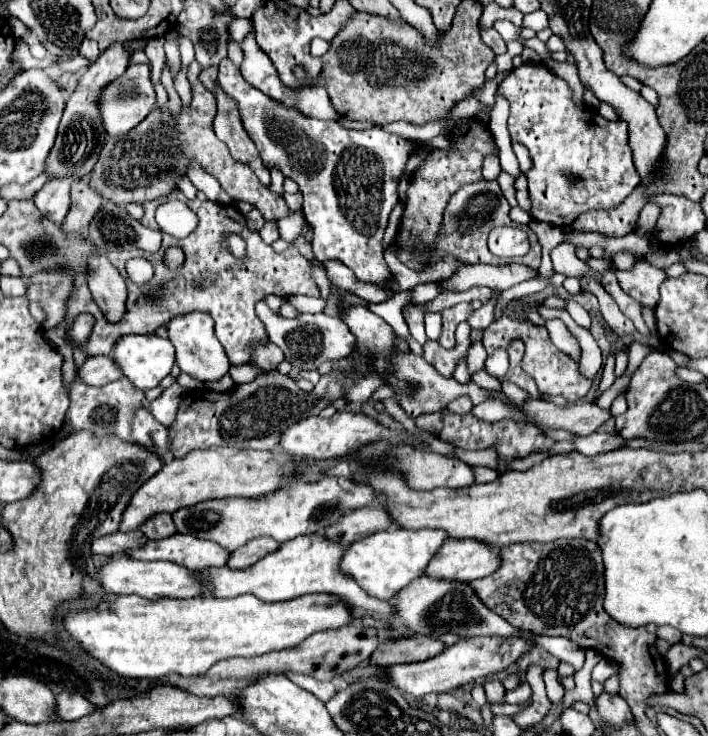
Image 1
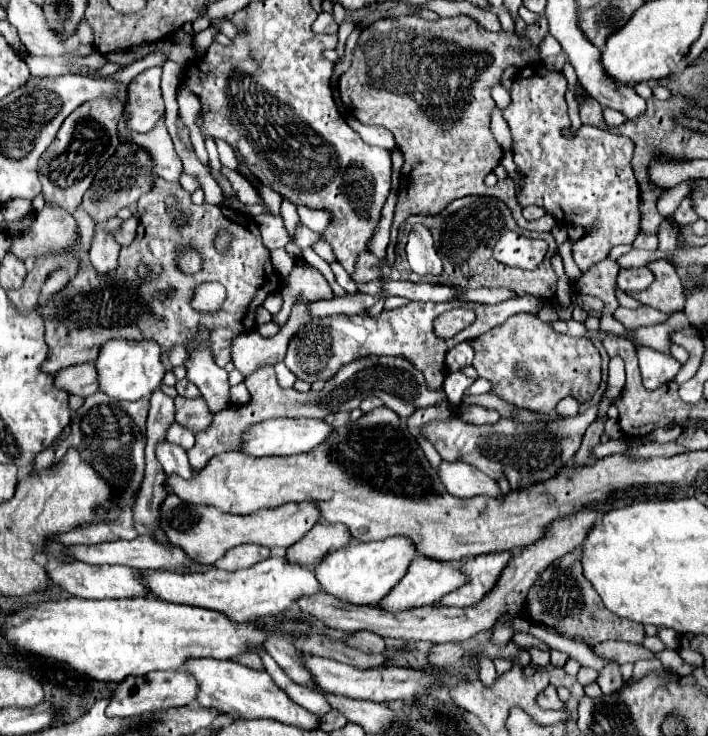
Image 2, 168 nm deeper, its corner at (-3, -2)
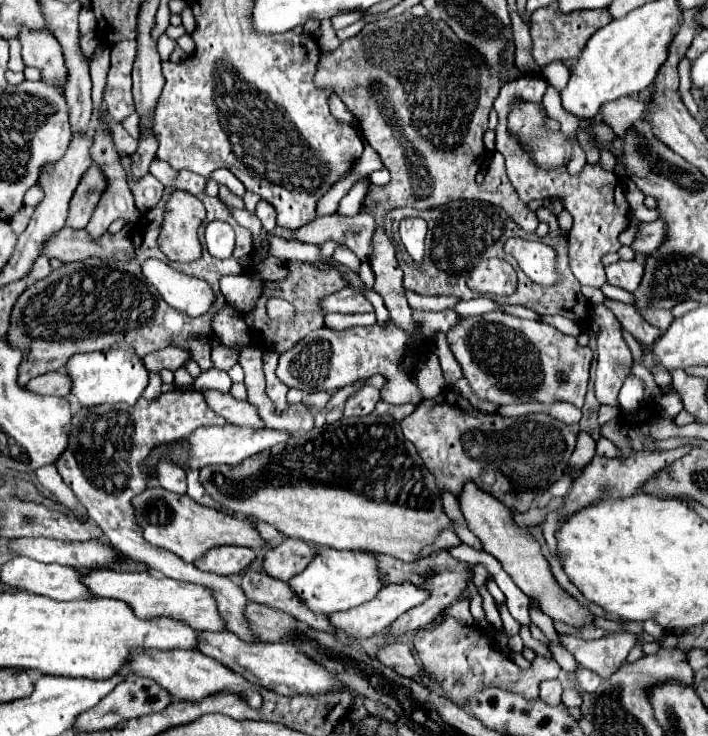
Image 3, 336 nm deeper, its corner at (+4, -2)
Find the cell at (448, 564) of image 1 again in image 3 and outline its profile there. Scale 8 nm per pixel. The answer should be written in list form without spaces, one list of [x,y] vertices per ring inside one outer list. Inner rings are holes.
[[[415,583],[385,585],[373,601],[367,601],[367,603],[363,603],[359,607],[353,607],[353,609],[329,615],[329,621],[335,627],[335,631],[345,631],[345,633],[355,635],[355,637],[371,637],[371,635],[387,629],[399,615],[403,615],[409,609],[421,605],[427,599],[427,595],[429,595],[429,591],[423,589],[423,587],[419,587],[419,585],[415,585]]]

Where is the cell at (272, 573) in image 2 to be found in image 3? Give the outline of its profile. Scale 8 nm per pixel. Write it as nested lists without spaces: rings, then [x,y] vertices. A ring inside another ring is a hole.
[[[97,569],[83,577],[83,583],[89,587],[89,591],[95,597],[111,597],[125,601],[131,605],[137,617],[151,619],[151,617],[171,617],[189,623],[197,631],[225,631],[225,621],[219,615],[219,609],[215,607],[215,597],[211,595],[209,587],[187,583],[187,581],[175,581],[169,577],[157,577],[153,573],[121,573],[113,569]]]

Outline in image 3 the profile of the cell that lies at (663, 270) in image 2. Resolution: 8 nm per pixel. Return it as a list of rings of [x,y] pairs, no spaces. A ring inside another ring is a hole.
[[[605,283],[603,285],[603,295],[605,297],[609,297],[609,299],[617,299],[617,301],[623,301],[623,303],[635,303],[635,299],[631,299],[631,293],[629,291],[623,291],[623,289],[619,289],[619,287],[613,287],[613,285],[609,285],[609,283]]]

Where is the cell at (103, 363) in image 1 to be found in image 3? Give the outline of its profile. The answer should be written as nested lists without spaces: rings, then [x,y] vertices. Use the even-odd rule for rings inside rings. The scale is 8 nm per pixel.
[[[53,371],[53,373],[45,373],[41,377],[31,379],[27,383],[27,389],[39,395],[67,397],[71,393],[71,379],[67,379],[65,371]]]

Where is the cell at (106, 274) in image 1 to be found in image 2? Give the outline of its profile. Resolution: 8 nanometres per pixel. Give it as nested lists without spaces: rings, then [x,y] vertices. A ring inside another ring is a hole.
[[[102,225],[96,227],[96,233],[92,237],[92,247],[88,251],[90,261],[94,265],[94,269],[102,275],[106,271],[112,271],[118,263],[118,243],[116,239],[110,235],[110,231],[106,231]]]

